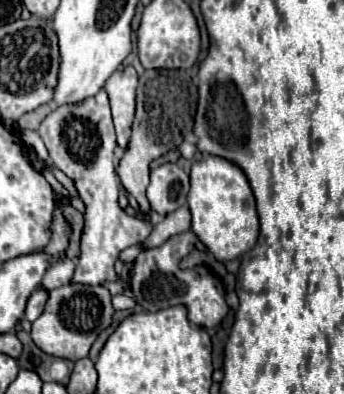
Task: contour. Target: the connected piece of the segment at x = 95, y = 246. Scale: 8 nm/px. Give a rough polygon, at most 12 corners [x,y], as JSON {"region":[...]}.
{"region":[[108,94],[52,108],[40,124],[74,180],[86,224],[72,284],[116,278],[150,220],[118,206]]}

